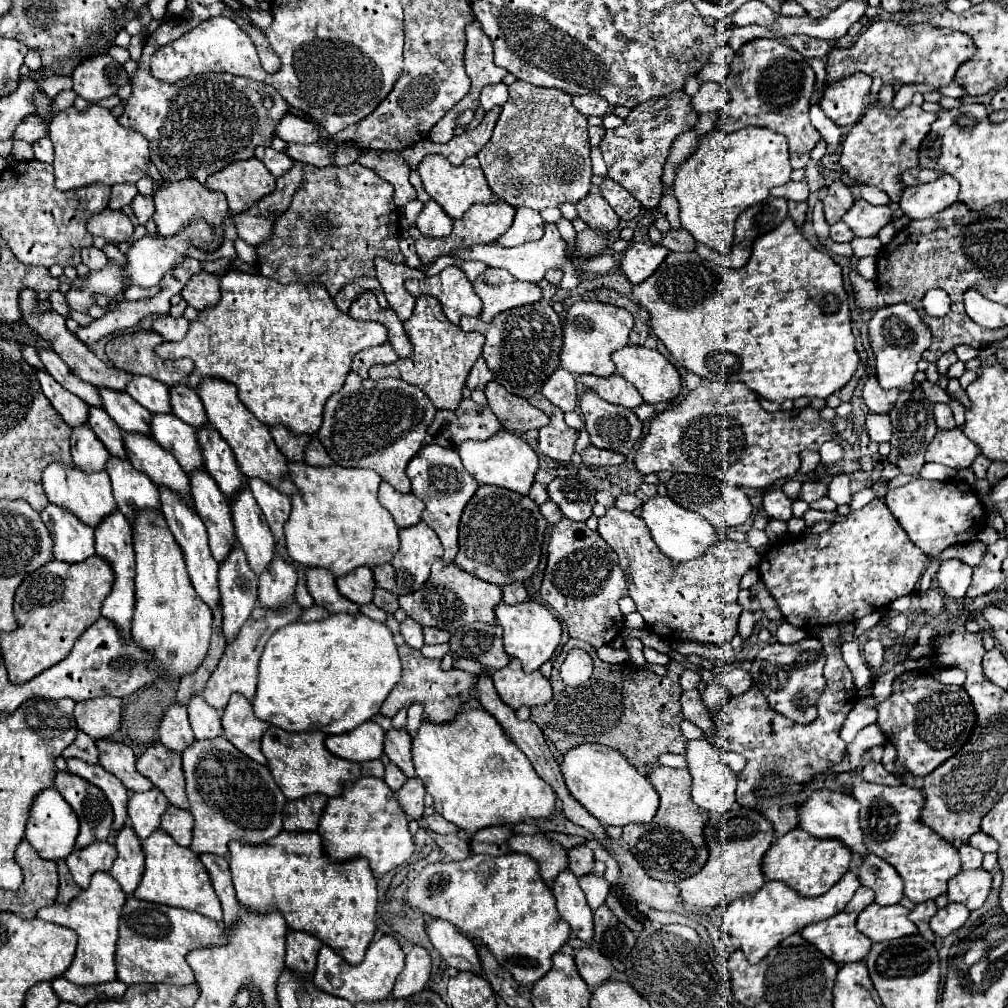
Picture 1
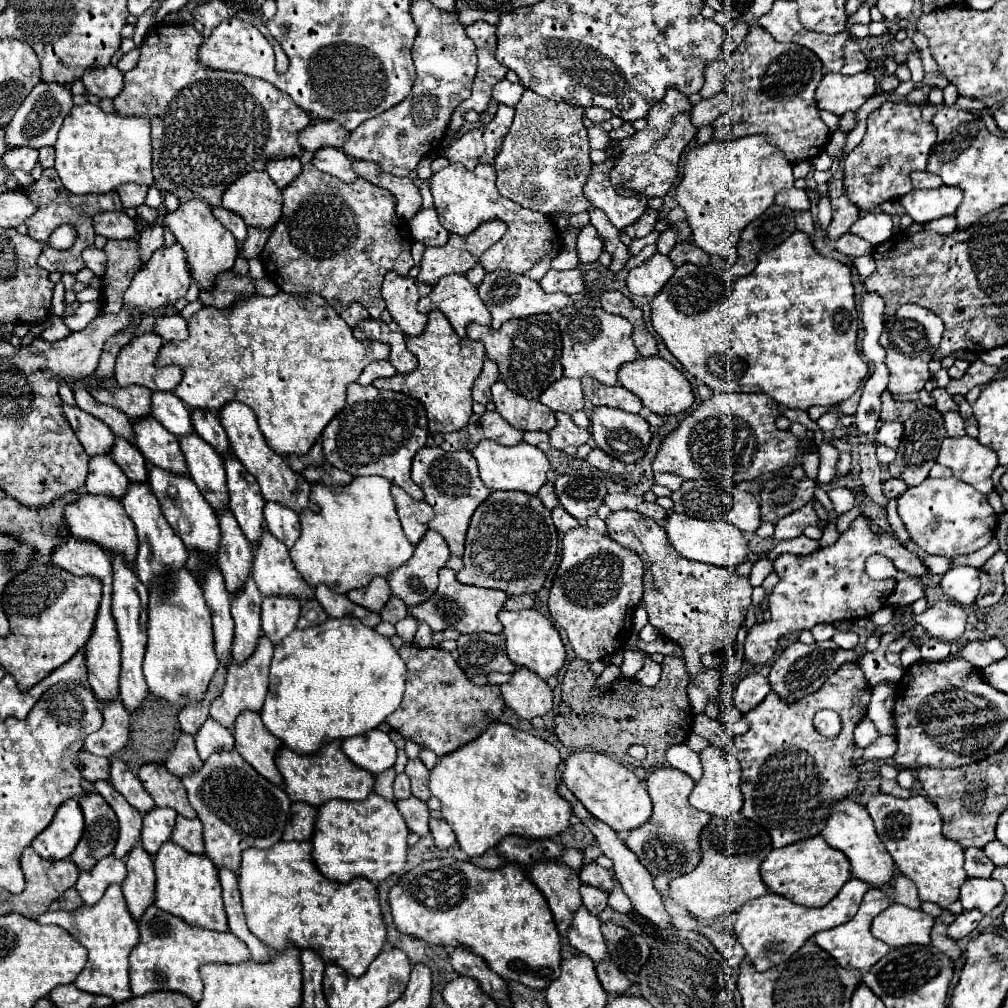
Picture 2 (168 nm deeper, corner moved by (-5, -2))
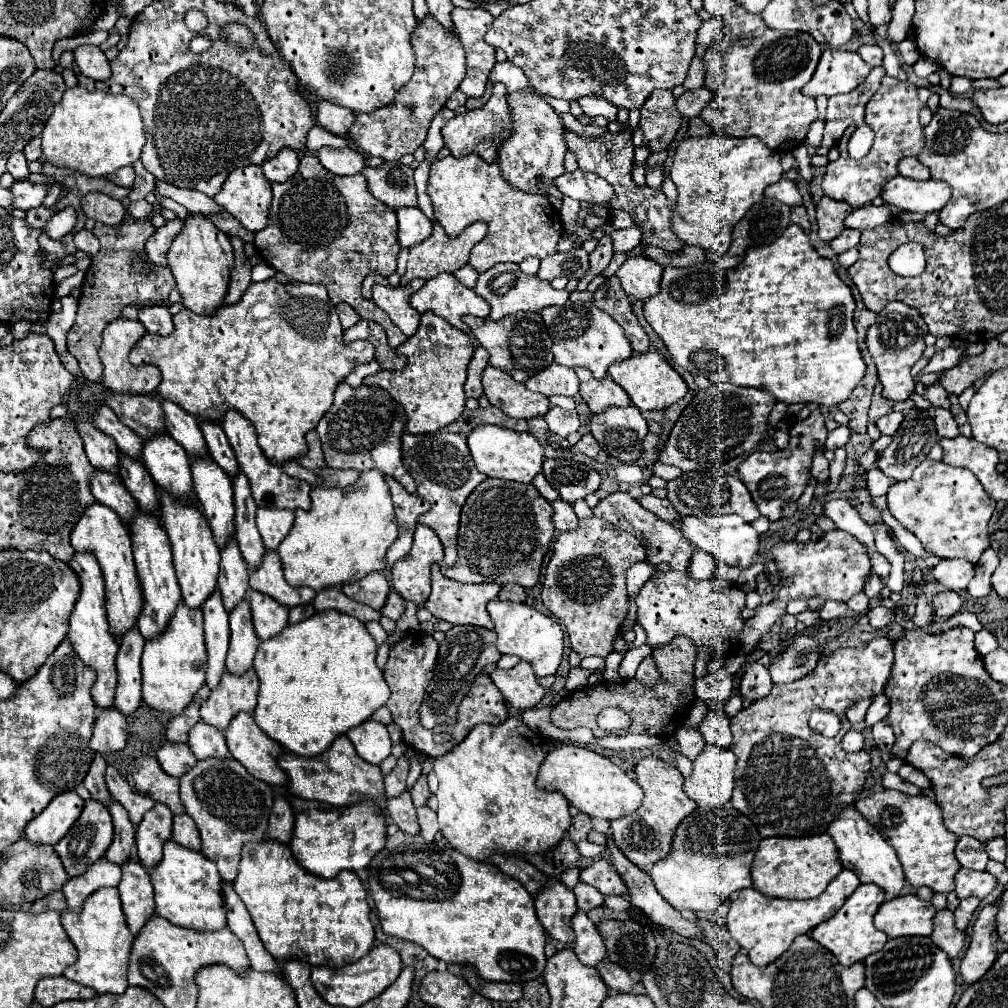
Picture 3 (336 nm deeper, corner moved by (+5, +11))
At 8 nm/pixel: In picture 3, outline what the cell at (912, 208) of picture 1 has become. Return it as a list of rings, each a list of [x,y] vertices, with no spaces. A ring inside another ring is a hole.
[[[898,175],[884,185],[882,199],[904,211],[930,213],[940,211],[950,199],[950,193],[952,189],[944,181],[914,181]]]

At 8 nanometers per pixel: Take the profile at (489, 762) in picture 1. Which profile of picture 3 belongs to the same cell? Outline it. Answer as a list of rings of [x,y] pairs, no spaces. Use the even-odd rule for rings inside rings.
[[[508,717],[500,725],[476,725],[468,737],[458,743],[450,753],[434,759],[434,773],[440,781],[438,787],[438,823],[448,843],[476,861],[486,861],[492,851],[504,853],[544,853],[552,849],[570,827],[568,801],[558,791],[536,787],[538,769],[546,757],[542,737],[516,717]]]

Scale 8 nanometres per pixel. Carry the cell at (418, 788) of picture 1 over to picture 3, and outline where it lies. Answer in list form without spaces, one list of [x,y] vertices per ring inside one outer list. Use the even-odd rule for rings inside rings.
[[[404,791],[398,797],[388,799],[386,811],[388,811],[392,823],[396,823],[406,835],[418,835],[420,833],[420,827],[416,821],[416,807],[414,807],[408,791]]]

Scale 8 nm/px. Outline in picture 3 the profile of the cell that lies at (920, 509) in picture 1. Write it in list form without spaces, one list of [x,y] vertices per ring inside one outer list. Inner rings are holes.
[[[924,459],[912,473],[910,479],[894,483],[888,493],[890,513],[912,531],[922,545],[932,551],[938,559],[966,559],[978,563],[982,551],[990,547],[988,521],[994,513],[996,503],[986,497],[982,485],[968,469],[950,467],[942,461]]]

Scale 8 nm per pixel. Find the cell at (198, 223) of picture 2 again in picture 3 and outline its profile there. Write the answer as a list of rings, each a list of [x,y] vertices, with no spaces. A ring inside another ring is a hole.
[[[190,213],[184,219],[182,233],[174,237],[166,257],[172,269],[172,275],[176,279],[176,285],[182,293],[184,307],[188,307],[194,313],[208,313],[208,315],[214,313],[214,309],[222,305],[222,299],[226,295],[228,275],[234,261],[228,235],[224,235],[206,215]]]

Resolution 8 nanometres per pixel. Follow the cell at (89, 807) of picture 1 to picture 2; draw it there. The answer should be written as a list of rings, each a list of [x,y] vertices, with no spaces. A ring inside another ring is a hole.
[[[84,794],[78,802],[86,818],[86,828],[70,858],[80,870],[90,870],[98,860],[114,852],[118,840],[118,818],[100,794]]]

